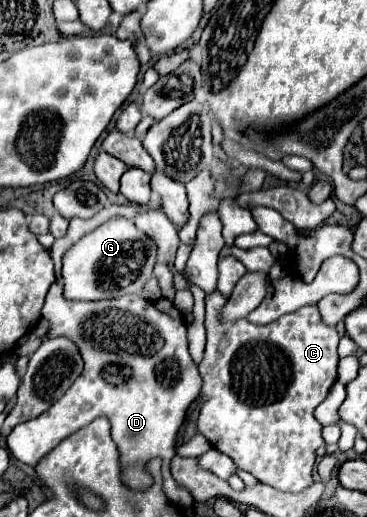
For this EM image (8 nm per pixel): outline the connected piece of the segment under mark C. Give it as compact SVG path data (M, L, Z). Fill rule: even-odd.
M220 290L206 294L206 320L204 320L204 326L206 326L206 332L208 332L208 342L206 342L204 360L198 366L200 376L204 380L204 384L202 384L202 408L200 408L200 416L198 416L198 432L204 434L206 440L216 450L230 456L238 468L244 468L246 472L250 472L260 482L264 482L264 484L268 484L268 486L272 486L276 490L284 490L284 492L302 492L306 486L312 484L312 468L314 468L314 462L316 462L316 448L324 446L322 424L316 420L314 410L318 408L318 404L322 404L326 400L332 384L336 382L336 368L338 368L338 352L336 352L336 348L338 348L338 340L340 340L338 332L336 332L336 328L330 328L330 326L326 326L322 322L320 312L318 312L316 306L304 306L304 308L300 308L300 310L296 310L292 314L284 314L276 322L270 322L270 324L264 324L264 326L252 324L248 320L238 320L234 326L230 326L230 328L226 328L222 332L222 324L218 322L218 314L220 314L224 302L226 302L226 298L222 296Z

